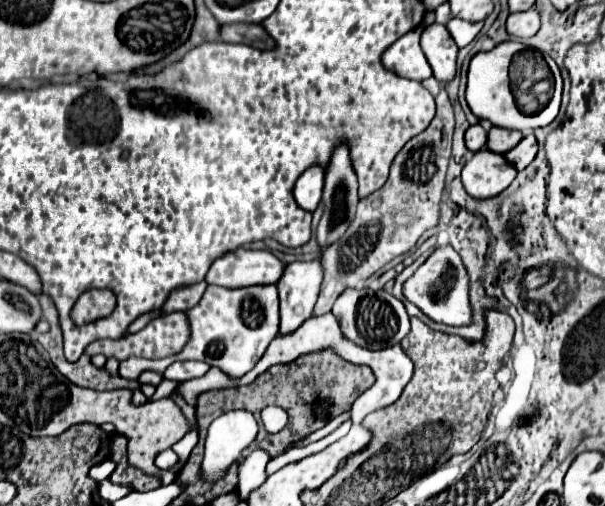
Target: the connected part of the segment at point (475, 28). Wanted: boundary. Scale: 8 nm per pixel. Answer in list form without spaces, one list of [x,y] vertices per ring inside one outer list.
[[[451,19],[447,23],[447,31],[453,35],[453,41],[457,43],[457,47],[467,47],[483,29],[483,23],[467,23],[461,19]]]

